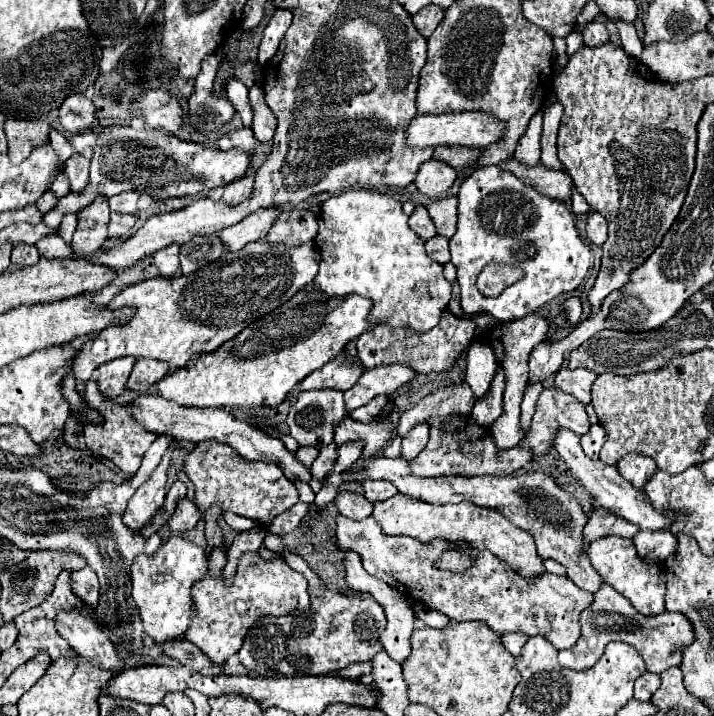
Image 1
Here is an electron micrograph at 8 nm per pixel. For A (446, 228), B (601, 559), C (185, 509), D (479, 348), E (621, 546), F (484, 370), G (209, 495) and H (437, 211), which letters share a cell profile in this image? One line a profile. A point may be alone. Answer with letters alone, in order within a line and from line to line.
A H
B E
C
D F
G

